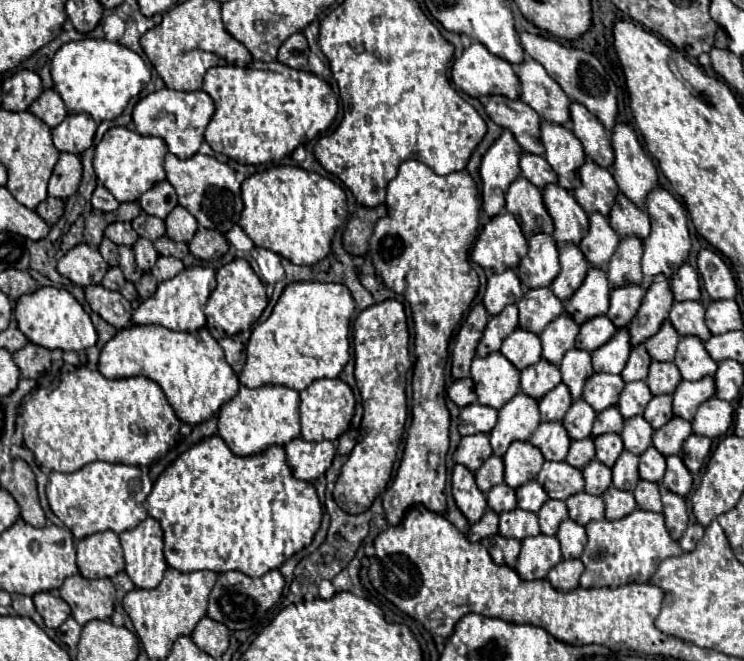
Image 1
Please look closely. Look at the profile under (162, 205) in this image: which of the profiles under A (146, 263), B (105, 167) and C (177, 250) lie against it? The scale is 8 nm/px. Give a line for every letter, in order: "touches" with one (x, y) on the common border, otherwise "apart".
A: apart
B: touches (150, 187)
C: apart

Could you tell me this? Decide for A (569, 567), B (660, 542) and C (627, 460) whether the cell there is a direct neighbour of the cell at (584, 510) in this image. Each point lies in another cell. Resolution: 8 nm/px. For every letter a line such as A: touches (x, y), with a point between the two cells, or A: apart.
A: apart
B: touches (593, 519)
C: apart

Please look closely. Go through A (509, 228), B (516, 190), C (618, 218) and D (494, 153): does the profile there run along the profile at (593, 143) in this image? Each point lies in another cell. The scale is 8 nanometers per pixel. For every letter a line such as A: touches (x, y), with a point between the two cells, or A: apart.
A: apart
B: apart
C: apart
D: apart

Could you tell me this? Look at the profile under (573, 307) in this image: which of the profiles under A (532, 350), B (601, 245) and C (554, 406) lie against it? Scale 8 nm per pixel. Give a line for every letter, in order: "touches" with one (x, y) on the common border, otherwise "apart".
A: apart
B: touches (597, 267)
C: apart

